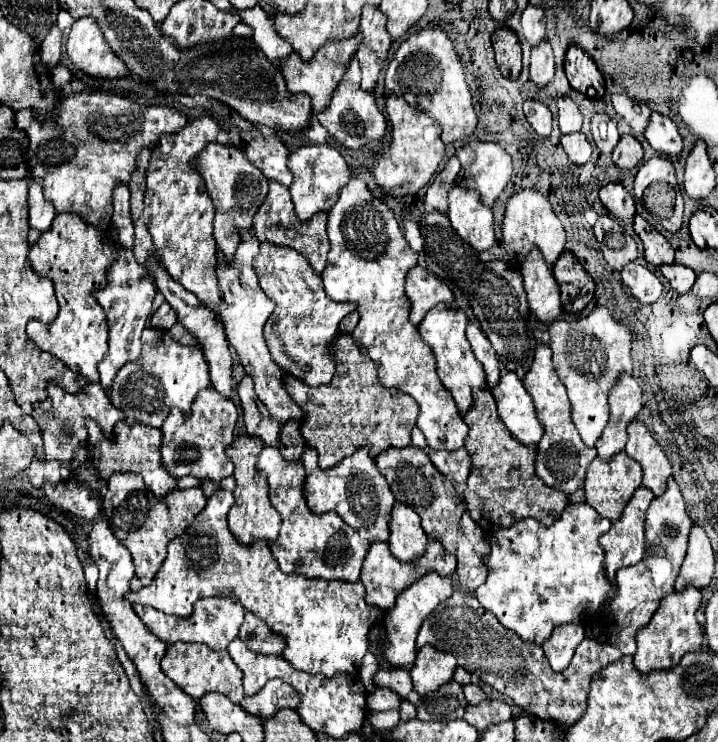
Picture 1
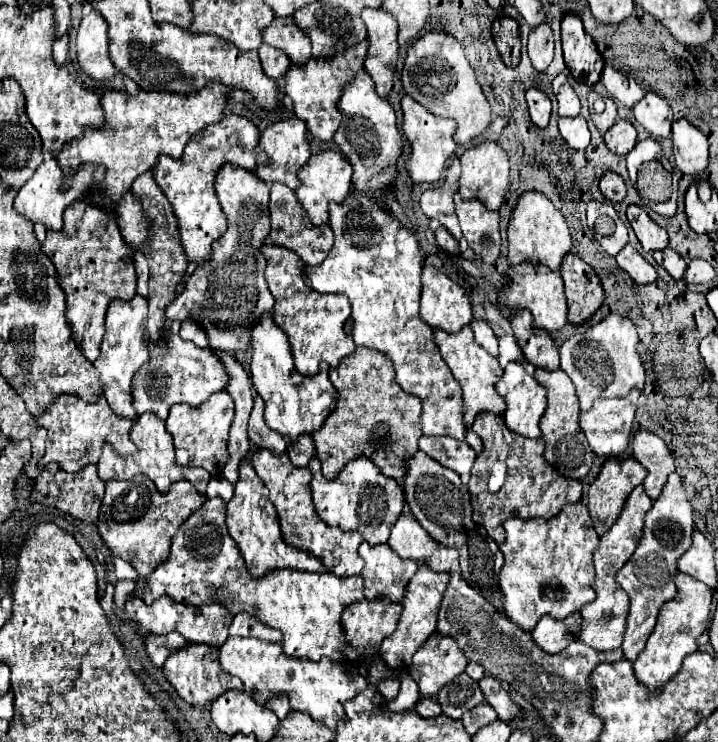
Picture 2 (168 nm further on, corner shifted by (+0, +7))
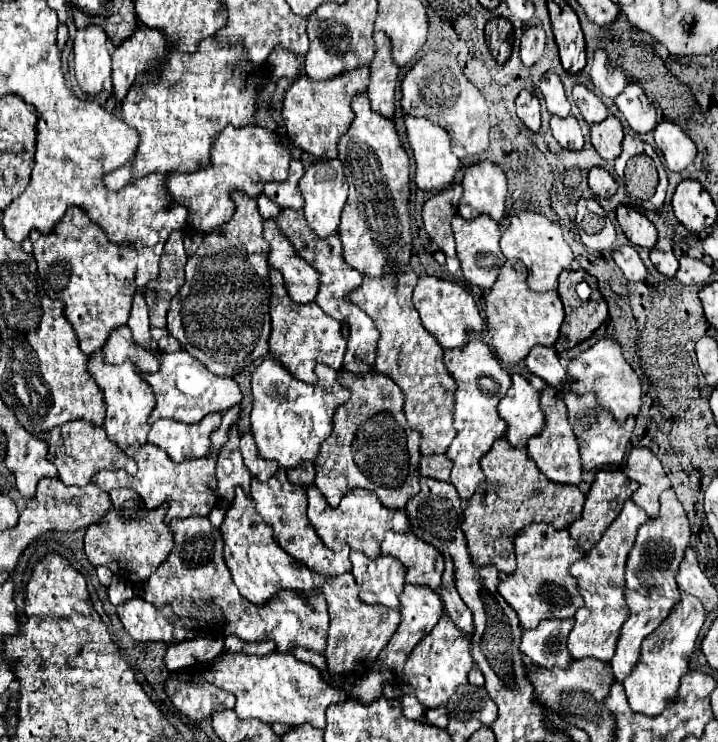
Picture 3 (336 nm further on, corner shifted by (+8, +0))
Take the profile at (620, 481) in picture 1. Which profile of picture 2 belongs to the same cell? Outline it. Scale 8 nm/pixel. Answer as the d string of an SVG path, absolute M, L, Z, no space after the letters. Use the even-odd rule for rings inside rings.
M628 457L628 459L608 459L598 477L594 479L594 483L590 485L588 489L588 511L590 511L590 517L592 517L592 523L594 523L594 529L598 535L604 535L612 523L618 519L624 503L626 503L626 497L632 493L632 489L636 485L640 485L642 481L646 479L646 471L644 467L634 459L634 457Z

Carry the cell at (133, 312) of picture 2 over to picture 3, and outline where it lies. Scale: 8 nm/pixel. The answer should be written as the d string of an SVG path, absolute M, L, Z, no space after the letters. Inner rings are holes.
M92 354L88 366L104 394L104 402L106 402L104 428L108 432L108 438L112 438L112 442L116 442L122 450L126 450L132 444L146 444L146 436L150 432L148 416L154 410L152 388L146 384L144 378L140 378L132 370L130 362L124 362L120 366L104 366L104 362L100 362L100 354Z

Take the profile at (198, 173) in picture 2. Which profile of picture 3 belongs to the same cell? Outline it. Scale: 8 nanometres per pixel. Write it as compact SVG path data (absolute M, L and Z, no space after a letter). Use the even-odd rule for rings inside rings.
M226 126L212 146L212 166L192 174L168 174L168 188L176 202L190 208L190 226L206 234L232 218L236 210L232 192L256 196L264 190L266 182L284 182L292 158L302 158L302 150L294 150L288 142L280 142L276 132L262 126Z

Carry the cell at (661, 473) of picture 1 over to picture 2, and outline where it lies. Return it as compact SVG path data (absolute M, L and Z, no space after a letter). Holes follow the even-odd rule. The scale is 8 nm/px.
M636 431L632 439L632 453L648 471L648 477L642 483L646 495L656 499L668 475L674 471L674 455L668 451L664 441L650 431Z

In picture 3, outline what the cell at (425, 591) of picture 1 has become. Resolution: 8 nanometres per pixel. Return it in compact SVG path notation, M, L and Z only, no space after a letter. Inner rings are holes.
M406 584L404 592L400 596L400 612L402 612L402 622L400 622L396 634L392 636L392 640L386 644L386 648L378 654L376 668L370 668L370 672L364 674L362 680L356 682L356 688L348 690L348 698L356 698L358 702L364 702L364 706L382 696L382 686L386 682L392 682L402 672L404 662L406 662L408 654L412 652L412 648L436 626L438 618L442 616L442 600L434 590L428 590L426 586Z

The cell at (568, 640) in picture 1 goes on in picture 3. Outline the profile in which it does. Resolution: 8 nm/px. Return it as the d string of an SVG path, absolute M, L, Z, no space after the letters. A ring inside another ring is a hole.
M544 620L534 630L522 634L520 650L528 660L542 668L568 668L572 656L566 648L566 638L574 626L574 620Z

